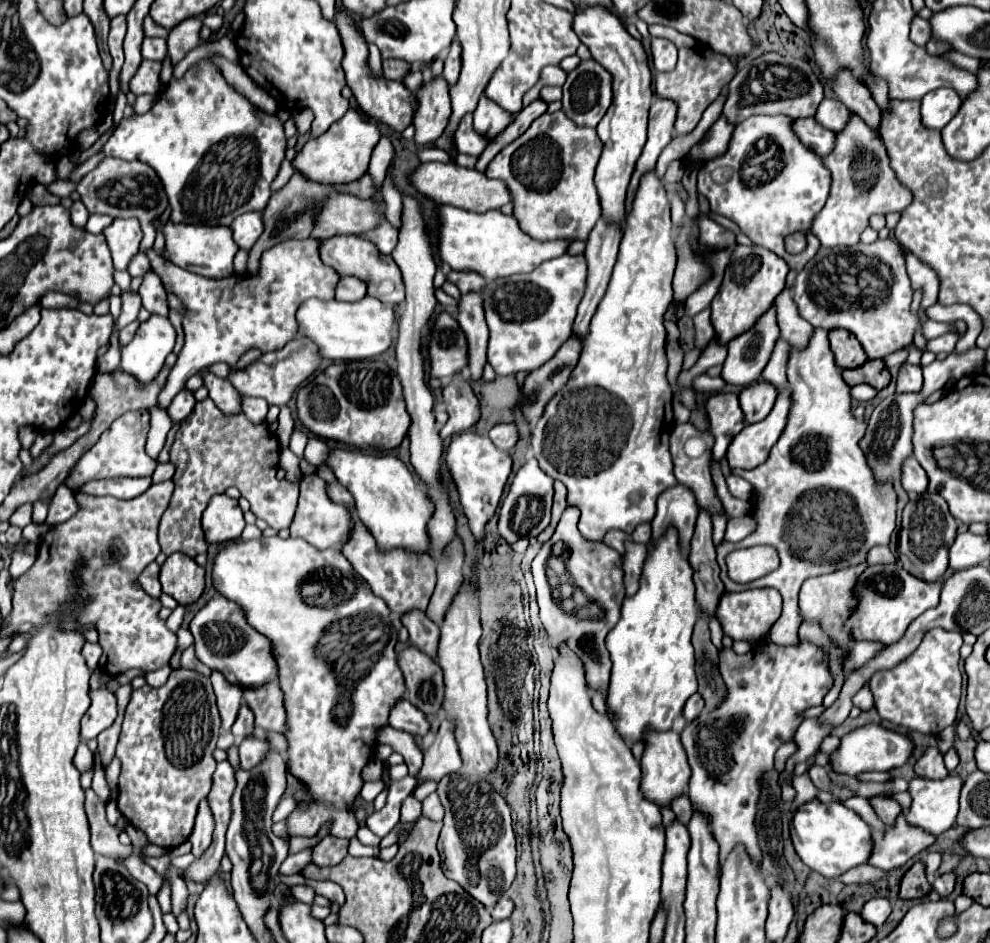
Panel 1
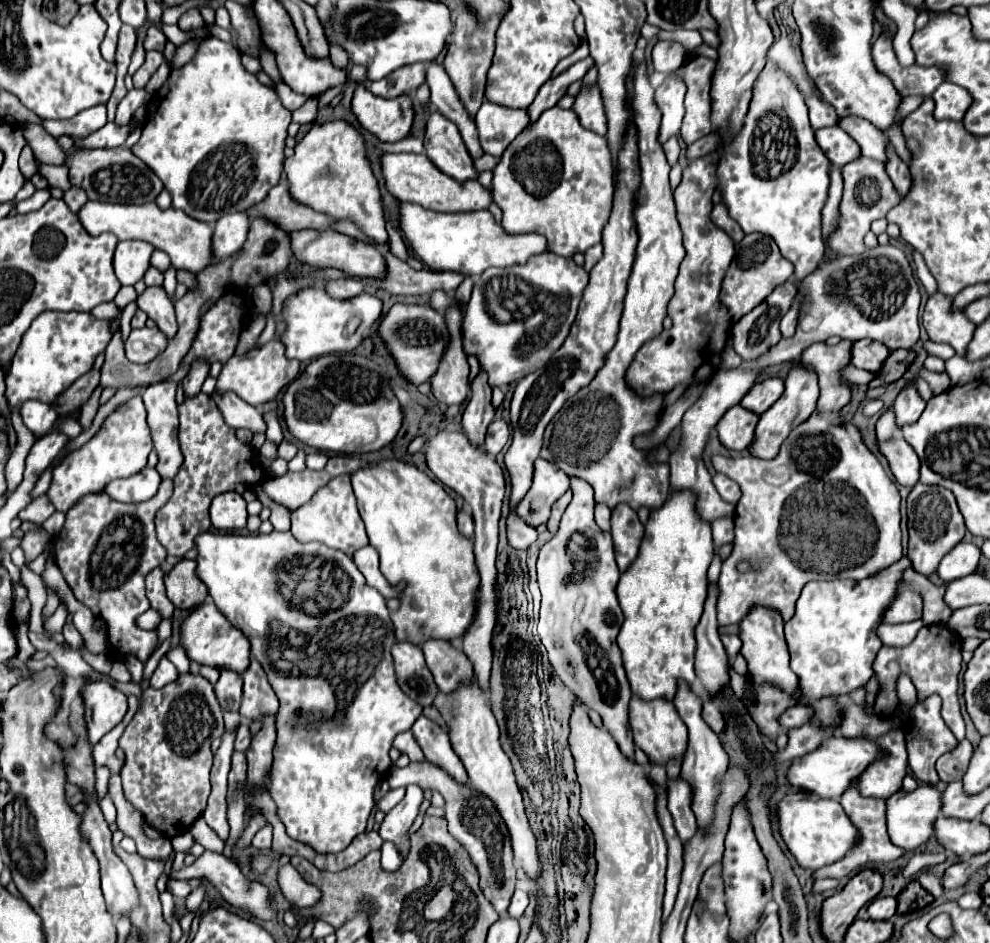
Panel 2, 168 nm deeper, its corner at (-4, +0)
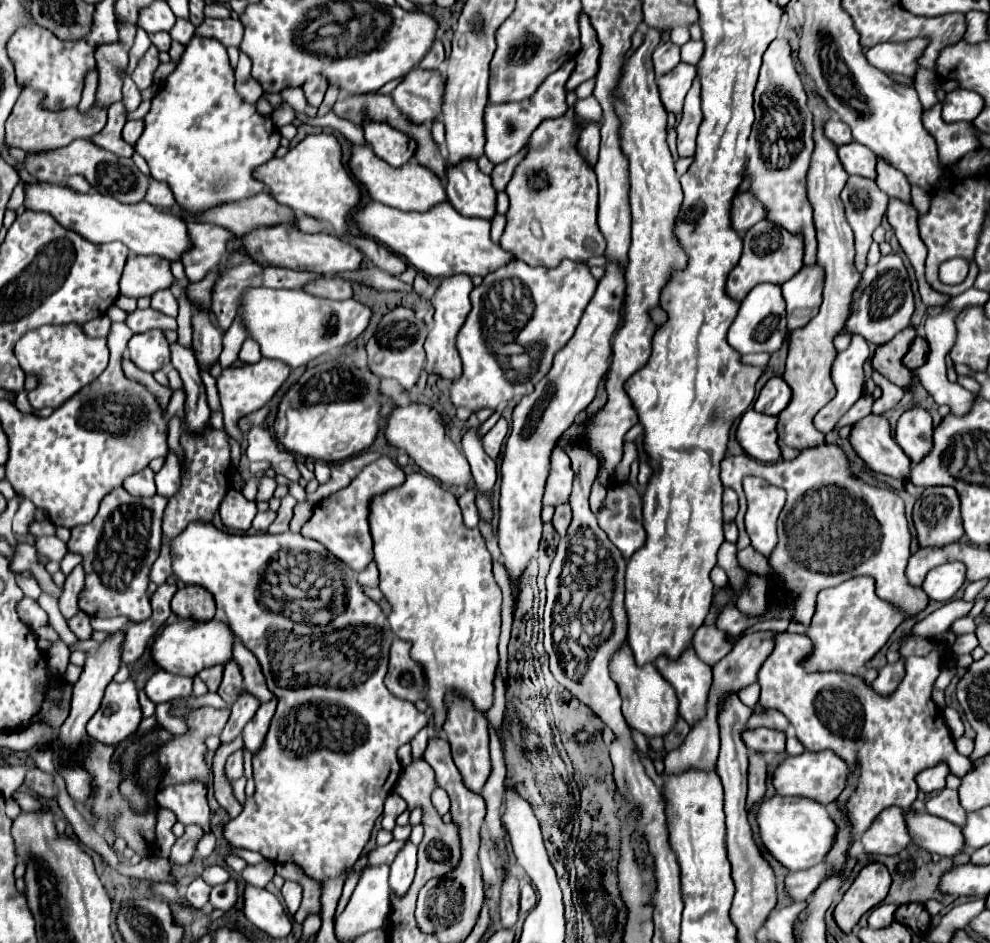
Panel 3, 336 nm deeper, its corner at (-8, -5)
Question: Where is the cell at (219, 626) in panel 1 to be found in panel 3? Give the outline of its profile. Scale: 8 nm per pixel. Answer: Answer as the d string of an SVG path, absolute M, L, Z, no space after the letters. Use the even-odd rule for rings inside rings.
M187 618L187 620L177 620L175 624L165 626L163 632L155 638L151 654L159 668L171 674L195 676L203 668L211 668L217 664L223 666L227 664L227 660L233 660L233 644L235 644L235 634L229 630L225 622L217 618L207 622L197 622Z

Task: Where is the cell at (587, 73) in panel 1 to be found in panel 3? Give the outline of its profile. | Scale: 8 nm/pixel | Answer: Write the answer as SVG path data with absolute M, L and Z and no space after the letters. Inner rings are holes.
M589 122L585 128L583 128L583 134L579 138L579 152L591 162L595 164L597 160L597 154L599 154L599 140L601 140L601 124L599 122Z

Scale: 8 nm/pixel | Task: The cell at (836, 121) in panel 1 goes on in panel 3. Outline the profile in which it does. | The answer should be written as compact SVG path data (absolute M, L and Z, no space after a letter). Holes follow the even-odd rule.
M877 158L877 184L889 196L909 200L909 182L903 176L903 172L899 172L897 168L891 168L891 164L879 158Z

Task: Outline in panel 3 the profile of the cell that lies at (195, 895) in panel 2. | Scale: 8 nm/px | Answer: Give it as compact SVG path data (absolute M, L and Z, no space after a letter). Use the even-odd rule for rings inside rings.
M218 865L207 867L202 873L204 881L212 887L226 883L229 877L228 871Z

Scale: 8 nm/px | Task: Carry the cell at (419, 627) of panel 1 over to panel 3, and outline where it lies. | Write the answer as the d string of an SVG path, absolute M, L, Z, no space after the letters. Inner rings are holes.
M447 692L447 724L443 724L443 736L451 744L455 766L459 768L463 782L473 792L481 792L483 784L491 774L489 760L489 734L487 734L487 718L481 712L475 712L463 696L455 696L455 692Z

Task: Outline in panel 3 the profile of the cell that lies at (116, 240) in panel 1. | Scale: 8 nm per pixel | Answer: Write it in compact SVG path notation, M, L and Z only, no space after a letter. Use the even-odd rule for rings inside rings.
M135 256L127 258L121 276L121 294L131 298L151 296L157 290L169 288L173 282L171 262L159 256Z

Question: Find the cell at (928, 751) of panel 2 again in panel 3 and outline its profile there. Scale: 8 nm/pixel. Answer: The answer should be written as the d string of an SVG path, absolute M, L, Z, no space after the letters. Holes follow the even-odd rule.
M937 764L937 766L931 766L923 772L917 774L917 784L919 784L919 790L923 792L939 792L945 788L945 778L949 774L949 768L947 764Z

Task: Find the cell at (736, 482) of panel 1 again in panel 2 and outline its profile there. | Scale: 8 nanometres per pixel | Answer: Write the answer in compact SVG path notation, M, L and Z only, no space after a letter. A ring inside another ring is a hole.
M715 475L713 485L715 485L715 489L723 501L727 501L731 505L735 505L739 501L739 485L735 481L727 479L725 475Z

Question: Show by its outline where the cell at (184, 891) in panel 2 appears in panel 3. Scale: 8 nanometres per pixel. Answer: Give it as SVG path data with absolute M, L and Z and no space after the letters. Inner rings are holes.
M195 878L187 890L185 890L185 898L191 906L195 908L203 908L207 904L207 898L209 898L209 892L211 892L211 886L207 886L203 882L203 878Z

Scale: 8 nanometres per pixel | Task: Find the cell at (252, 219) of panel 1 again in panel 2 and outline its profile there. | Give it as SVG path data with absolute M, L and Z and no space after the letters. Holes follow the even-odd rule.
M233 213L223 215L219 223L215 225L211 249L213 249L213 263L219 263L221 259L233 255L243 247L243 239L247 239L247 227L251 219L247 219L245 213Z

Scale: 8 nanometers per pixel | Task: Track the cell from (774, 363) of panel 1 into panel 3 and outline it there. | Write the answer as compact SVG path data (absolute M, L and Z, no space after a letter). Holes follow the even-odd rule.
M805 266L799 274L787 280L783 288L783 298L787 302L789 332L803 328L817 316L821 306L823 290L823 270L819 266Z

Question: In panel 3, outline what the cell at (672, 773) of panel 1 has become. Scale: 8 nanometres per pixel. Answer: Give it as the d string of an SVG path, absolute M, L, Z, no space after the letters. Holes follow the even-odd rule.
M625 644L613 658L611 658L611 674L613 680L619 686L621 698L623 698L623 716L627 720L627 724L641 732L647 738L655 738L655 736L667 736L679 718L679 700L675 696L675 690L671 688L671 684L667 684L667 680L663 680L663 676L657 672L657 668L653 664L647 664L643 668L635 666L633 654L629 650L629 646Z

